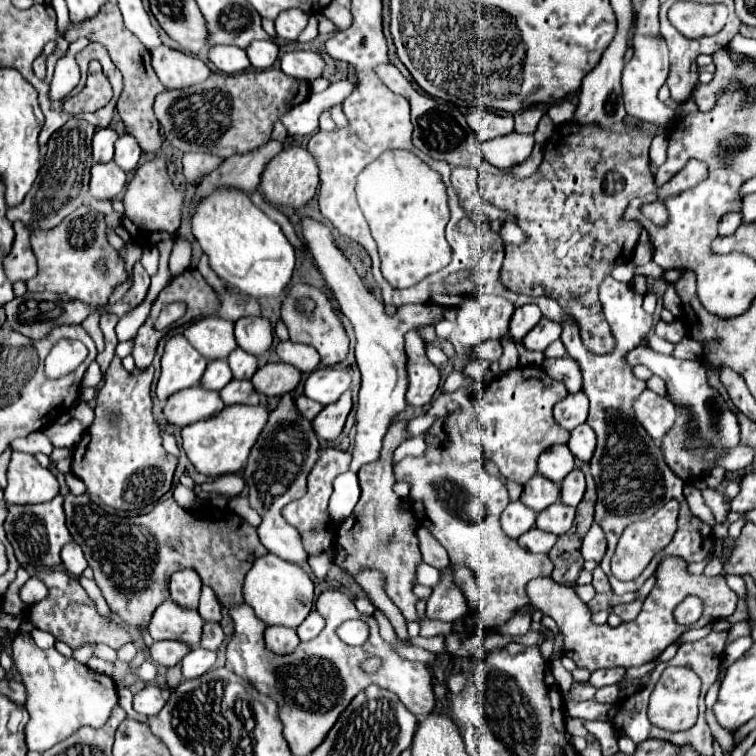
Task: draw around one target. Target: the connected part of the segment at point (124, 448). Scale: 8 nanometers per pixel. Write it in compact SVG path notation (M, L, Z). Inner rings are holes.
M114 357L102 377L94 409L96 419L72 449L72 473L86 483L90 501L106 512L110 507L122 511L144 509L172 489L178 459L164 451L160 429L152 417L152 373L152 367L142 373L126 373L120 359Z

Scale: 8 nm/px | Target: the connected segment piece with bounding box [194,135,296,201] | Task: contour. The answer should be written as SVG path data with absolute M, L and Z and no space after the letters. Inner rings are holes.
M288 135L284 141L276 141L270 137L268 143L264 143L262 147L258 147L254 151L228 157L218 169L214 169L208 177L204 177L194 201L206 197L208 193L212 193L216 187L222 187L222 185L252 193L260 185L260 175L262 175L266 163L274 155L278 155L286 145L290 145L294 139L296 137L292 137L292 135Z

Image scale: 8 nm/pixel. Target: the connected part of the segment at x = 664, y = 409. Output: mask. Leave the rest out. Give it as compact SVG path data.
M648 389L638 397L638 403L634 403L634 411L638 415L638 423L646 427L654 441L660 441L678 417L678 411L668 397L660 397Z

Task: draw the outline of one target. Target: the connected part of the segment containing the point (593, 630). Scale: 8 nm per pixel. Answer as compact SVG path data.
M664 557L662 563L656 569L656 583L644 601L644 607L640 615L630 621L622 623L618 627L610 627L608 623L604 625L594 625L592 623L592 613L586 607L586 603L574 593L572 587L558 585L552 579L534 579L530 581L528 595L534 607L538 607L544 615L550 615L558 629L564 635L564 653L576 661L578 667L586 667L590 671L602 669L602 667L638 667L644 665L656 657L662 655L662 651L674 643L688 627L678 625L674 621L674 607L688 595L698 595L704 597L704 613L698 619L694 627L706 627L708 623L730 617L736 609L738 595L726 585L724 575L716 577L706 577L706 575L692 575L688 573L688 563L678 559L678 557Z

